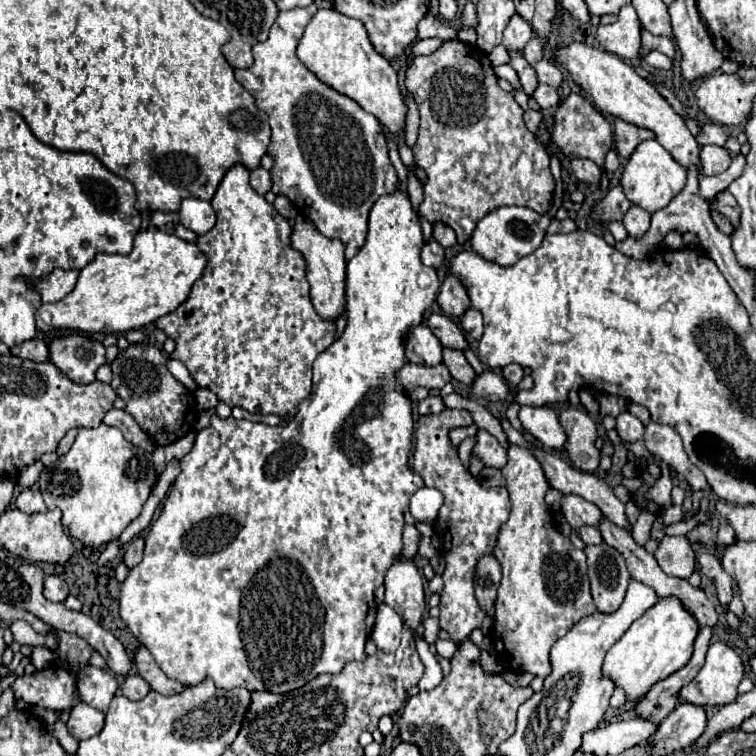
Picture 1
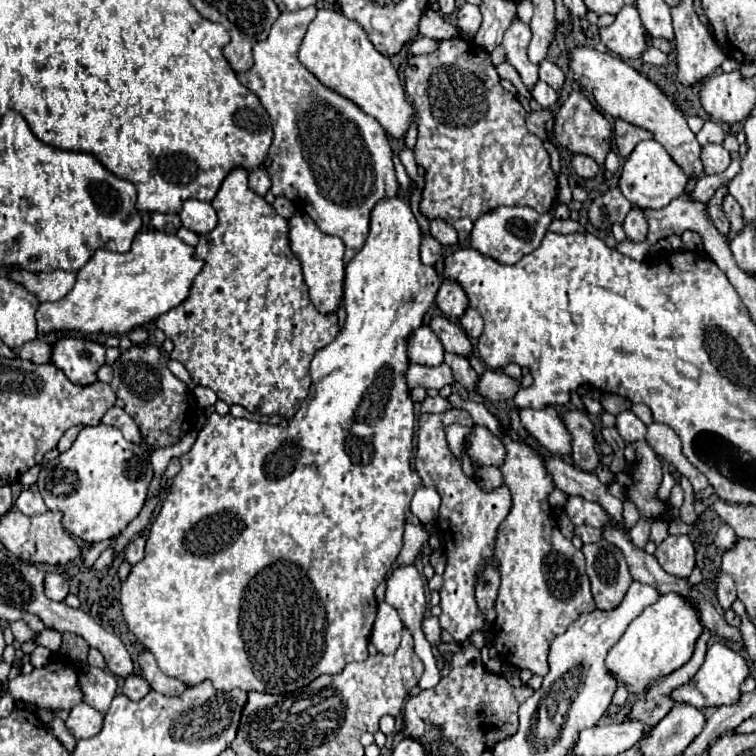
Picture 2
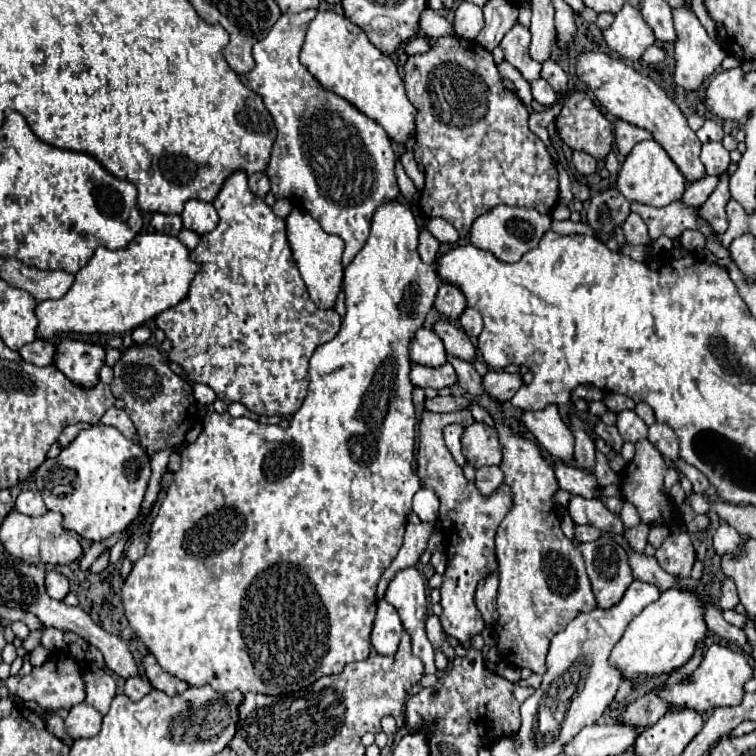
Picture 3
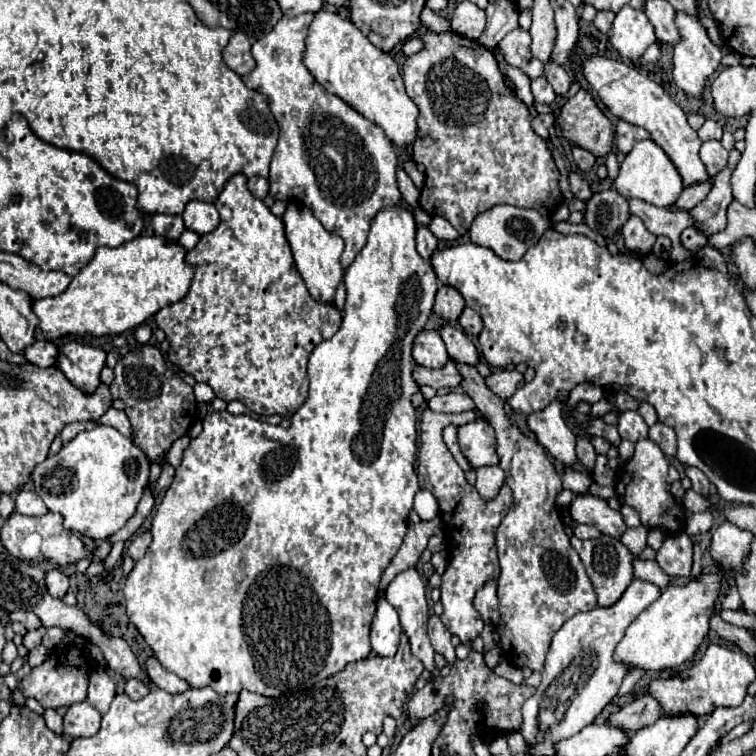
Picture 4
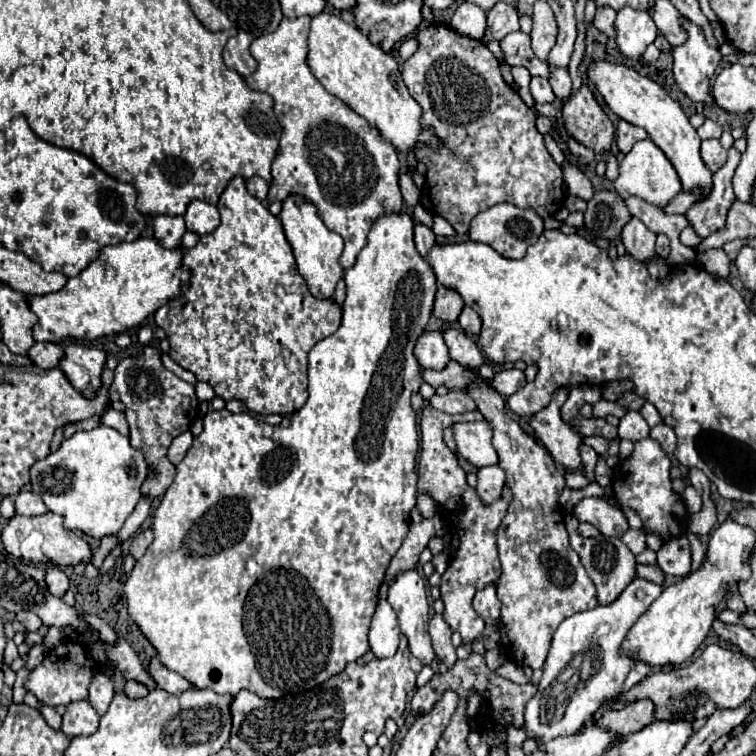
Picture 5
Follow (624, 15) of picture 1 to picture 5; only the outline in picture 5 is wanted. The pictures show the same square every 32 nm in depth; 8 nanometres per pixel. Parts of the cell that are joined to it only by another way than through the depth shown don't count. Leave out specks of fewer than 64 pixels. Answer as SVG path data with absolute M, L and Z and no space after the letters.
M624 6L616 18L616 44L628 58L640 58L644 48L656 38L656 24L648 12Z

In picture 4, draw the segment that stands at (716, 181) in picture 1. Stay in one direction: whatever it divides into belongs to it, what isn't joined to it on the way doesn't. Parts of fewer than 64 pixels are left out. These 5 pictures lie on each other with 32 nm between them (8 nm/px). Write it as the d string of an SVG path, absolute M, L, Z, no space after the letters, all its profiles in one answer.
M708 180L704 184L696 184L692 188L684 188L672 206L678 210L690 210L696 204L700 204L704 200L704 196L708 196L710 190L712 190L712 180Z

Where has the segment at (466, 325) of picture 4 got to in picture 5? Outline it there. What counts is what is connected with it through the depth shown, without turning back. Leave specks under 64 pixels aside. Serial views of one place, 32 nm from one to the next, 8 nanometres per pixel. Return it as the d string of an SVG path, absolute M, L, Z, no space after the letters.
M464 306L462 312L460 312L460 318L458 318L458 324L460 328L468 334L468 336L476 336L482 328L482 320L480 316L470 308L470 306Z

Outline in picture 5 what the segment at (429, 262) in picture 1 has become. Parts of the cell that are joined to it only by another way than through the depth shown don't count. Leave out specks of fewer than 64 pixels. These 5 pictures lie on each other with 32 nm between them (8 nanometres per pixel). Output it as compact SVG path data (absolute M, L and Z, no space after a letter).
M416 222L414 224L414 242L416 242L416 250L422 256L426 256L428 248L432 248L432 244L436 244L436 236L434 236L434 232L428 226Z

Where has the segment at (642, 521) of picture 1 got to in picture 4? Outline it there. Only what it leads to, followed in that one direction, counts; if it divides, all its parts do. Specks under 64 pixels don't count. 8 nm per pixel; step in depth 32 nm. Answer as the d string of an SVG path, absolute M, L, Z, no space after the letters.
M646 526L628 528L620 540L630 548L630 552L632 552L634 556L638 556L638 554L646 548L646 534L648 534L648 528L646 528Z

